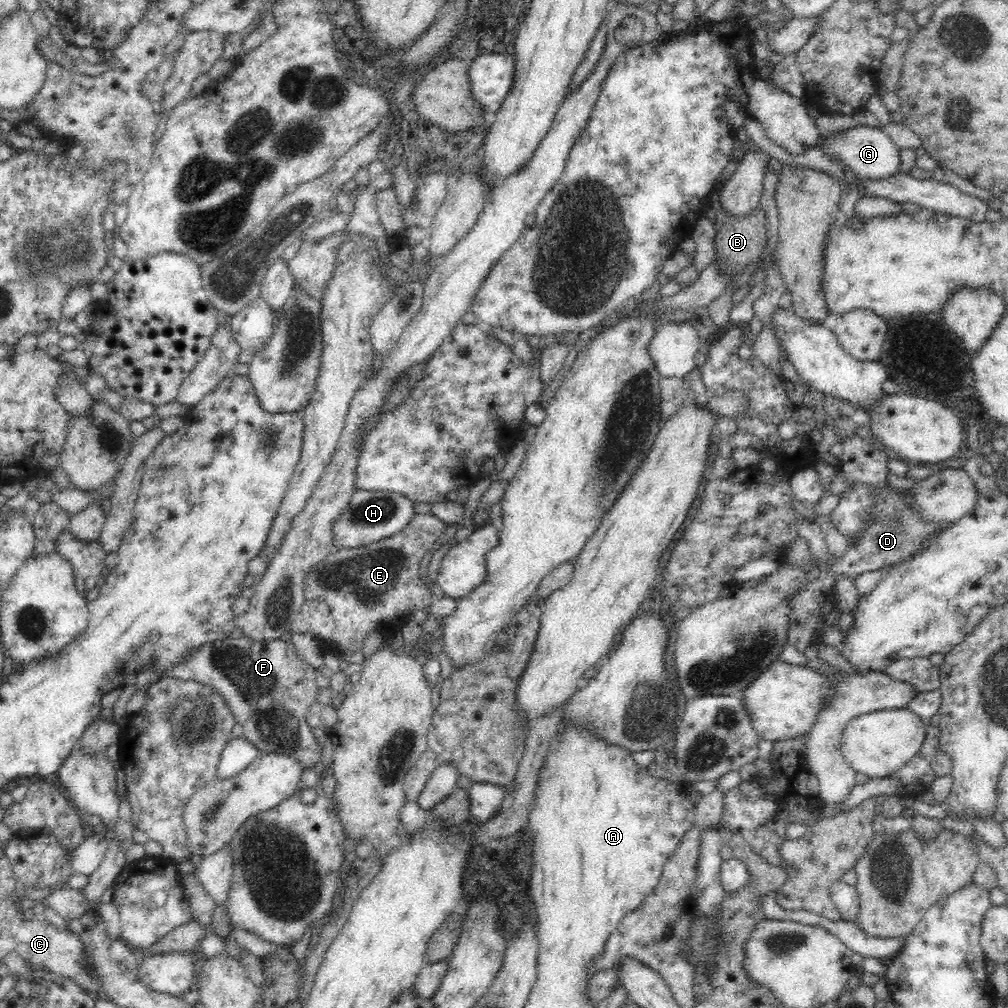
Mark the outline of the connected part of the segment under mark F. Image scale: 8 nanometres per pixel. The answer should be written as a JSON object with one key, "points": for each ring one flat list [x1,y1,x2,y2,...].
{"points":[[228,637,200,644,169,669,156,674,155,679,170,677,212,685,232,709,236,722,242,725,242,736,246,740,256,745,261,753,296,756,306,770,320,765,322,749,305,719,308,705,315,702,319,689,314,681,314,670,298,655,292,641]]}

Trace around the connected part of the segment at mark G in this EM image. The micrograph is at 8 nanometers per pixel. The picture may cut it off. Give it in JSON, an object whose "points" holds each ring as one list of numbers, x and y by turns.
{"points":[[858,125,838,131,827,130,823,127,821,129,822,133,816,148,832,161,840,160,845,166,849,166,856,176,877,179,886,178,890,174,898,172,899,148,892,143,884,128,878,129,870,125]]}

